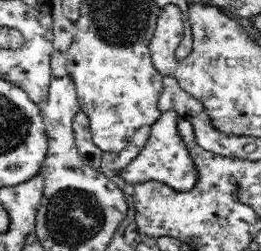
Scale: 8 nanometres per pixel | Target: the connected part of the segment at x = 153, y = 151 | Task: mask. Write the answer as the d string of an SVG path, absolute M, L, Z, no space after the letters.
M169 108L160 112L160 117L151 125L151 136L129 163L124 164L118 176L131 191L137 183L155 179L163 181L177 191L188 192L199 185L199 179L203 179L203 172L199 172L198 160L194 158L191 147L183 137L182 129L179 128L181 113L177 108Z

